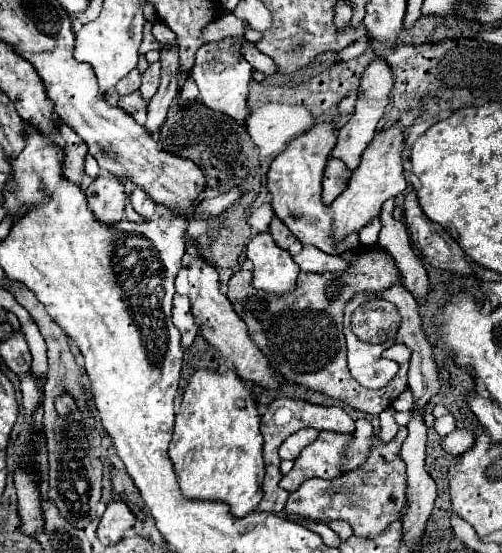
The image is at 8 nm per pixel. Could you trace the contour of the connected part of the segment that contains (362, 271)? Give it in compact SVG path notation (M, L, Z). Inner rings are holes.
M361 248L359 256L351 262L347 272L327 272L327 274L299 274L295 294L287 298L275 298L273 294L263 294L253 288L249 270L237 270L229 280L227 298L233 304L233 310L247 324L251 342L267 356L275 372L285 380L305 386L317 392L323 392L331 398L347 400L353 408L359 408L367 414L381 414L393 400L407 390L407 370L411 350L403 344L393 344L389 354L399 362L401 370L397 376L381 390L363 388L355 382L347 368L347 348L343 334L343 310L355 294L363 292L381 292L395 284L395 262L385 250L367 250Z

